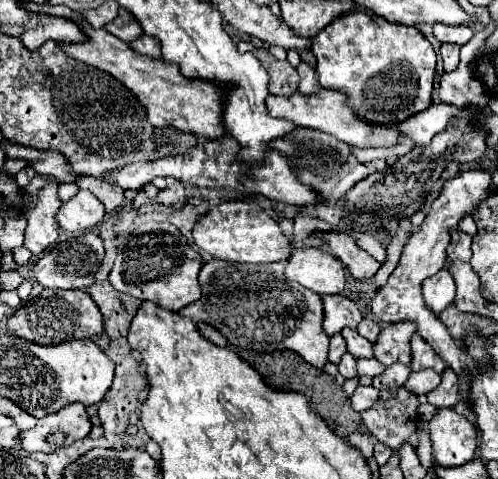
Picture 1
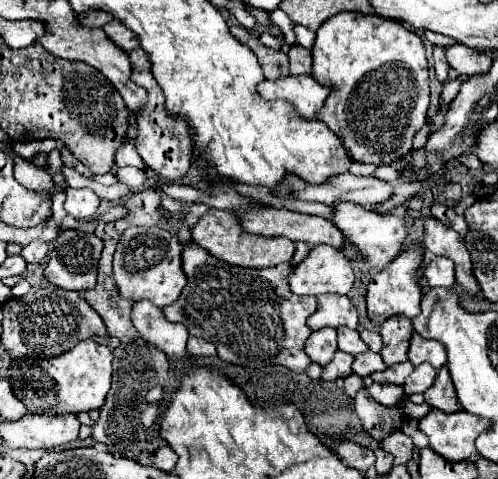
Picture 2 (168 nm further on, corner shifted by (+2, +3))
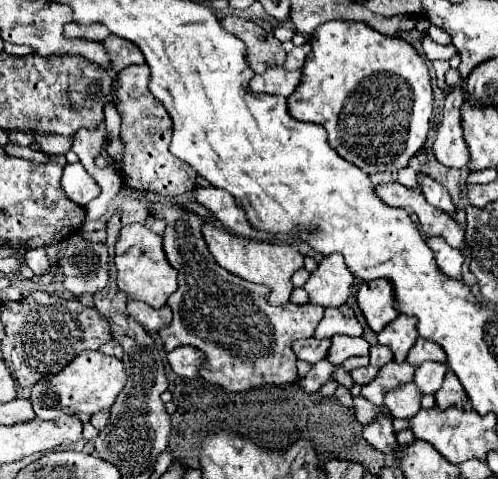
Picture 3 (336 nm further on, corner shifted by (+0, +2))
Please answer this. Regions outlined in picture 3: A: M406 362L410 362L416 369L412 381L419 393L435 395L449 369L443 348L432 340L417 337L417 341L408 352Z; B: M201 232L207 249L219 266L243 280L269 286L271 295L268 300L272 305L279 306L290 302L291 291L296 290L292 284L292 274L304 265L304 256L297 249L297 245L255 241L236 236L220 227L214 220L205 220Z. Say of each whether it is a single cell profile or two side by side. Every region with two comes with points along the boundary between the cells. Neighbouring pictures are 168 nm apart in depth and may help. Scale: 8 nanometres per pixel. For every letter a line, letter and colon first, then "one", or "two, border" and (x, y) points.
A: two, border (446, 364), (444, 362), (428, 360), (424, 361), (416, 369)
B: one

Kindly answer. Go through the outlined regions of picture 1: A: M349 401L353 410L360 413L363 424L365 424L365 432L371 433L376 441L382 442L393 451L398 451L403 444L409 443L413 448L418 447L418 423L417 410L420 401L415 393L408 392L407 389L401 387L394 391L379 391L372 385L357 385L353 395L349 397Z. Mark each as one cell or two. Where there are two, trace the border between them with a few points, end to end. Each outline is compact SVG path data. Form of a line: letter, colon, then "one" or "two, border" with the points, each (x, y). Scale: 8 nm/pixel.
A: two, border (380, 391), (378, 398), (368, 408), (359, 412)

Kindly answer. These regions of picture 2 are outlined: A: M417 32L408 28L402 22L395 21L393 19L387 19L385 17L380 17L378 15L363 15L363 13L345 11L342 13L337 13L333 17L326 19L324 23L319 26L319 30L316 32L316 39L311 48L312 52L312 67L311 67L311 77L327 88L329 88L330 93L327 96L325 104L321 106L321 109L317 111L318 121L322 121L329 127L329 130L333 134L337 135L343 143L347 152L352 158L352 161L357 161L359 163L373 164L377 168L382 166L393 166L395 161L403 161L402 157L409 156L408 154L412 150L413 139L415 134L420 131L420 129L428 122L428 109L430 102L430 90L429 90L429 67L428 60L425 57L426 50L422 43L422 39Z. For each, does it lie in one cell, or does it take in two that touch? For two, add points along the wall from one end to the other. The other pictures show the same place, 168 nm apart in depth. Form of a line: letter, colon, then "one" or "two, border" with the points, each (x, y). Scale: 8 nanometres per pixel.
A: one

